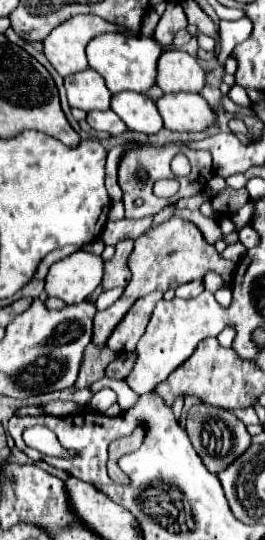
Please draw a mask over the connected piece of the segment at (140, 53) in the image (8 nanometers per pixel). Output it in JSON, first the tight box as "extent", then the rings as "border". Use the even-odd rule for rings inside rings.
{"extent":[86,34,162,94],"border":[[[104,34],[90,40],[90,44],[86,46],[90,68],[94,68],[104,78],[112,94],[126,92],[126,90],[146,94],[156,84],[160,54],[162,54],[162,46],[154,38],[148,38],[148,36],[128,38],[124,34]]]}

